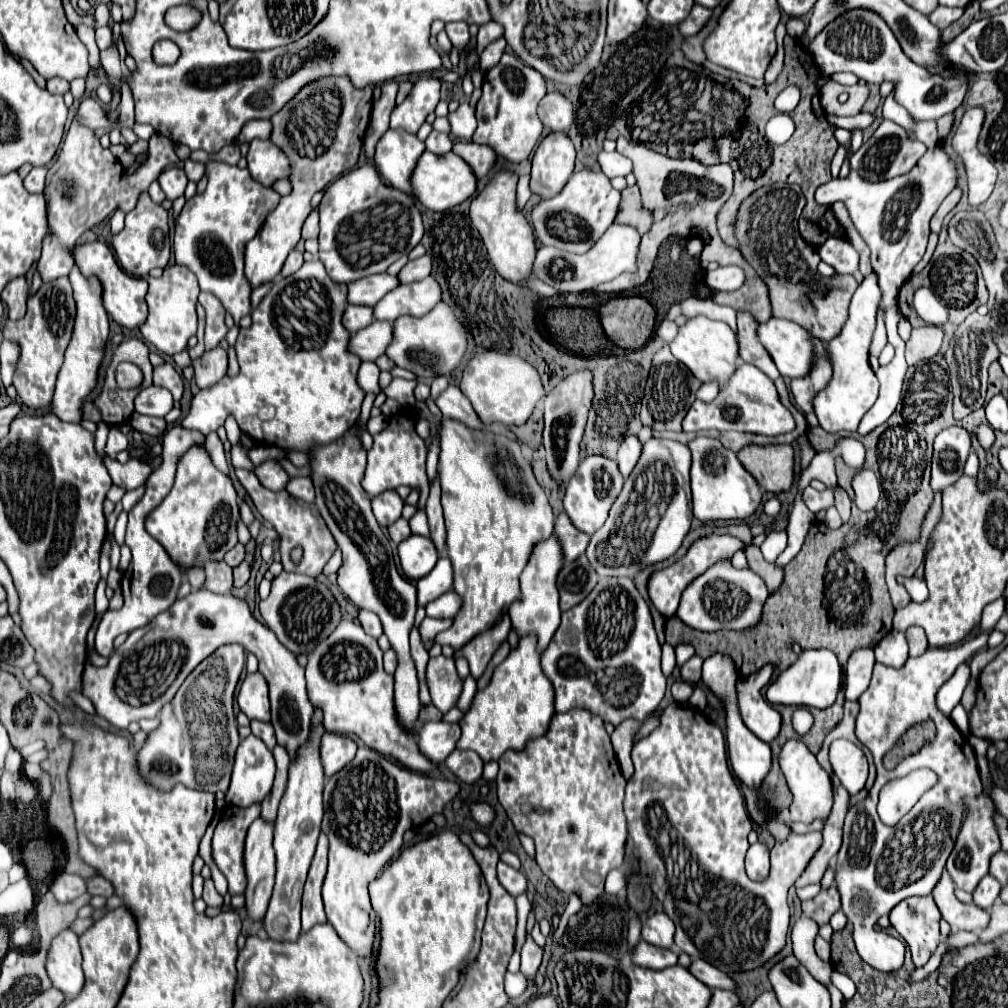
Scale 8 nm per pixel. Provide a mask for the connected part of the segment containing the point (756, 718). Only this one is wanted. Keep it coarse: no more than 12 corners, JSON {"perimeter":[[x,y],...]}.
{"perimeter":[[774,668],[736,684],[746,728],[766,744],[782,728],[780,712],[760,696]]}

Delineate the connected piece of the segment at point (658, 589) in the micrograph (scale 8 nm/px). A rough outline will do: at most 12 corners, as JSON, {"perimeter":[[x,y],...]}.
{"perimeter":[[732,536],[696,540],[688,554],[652,574],[654,606],[674,616],[684,588],[744,543]]}

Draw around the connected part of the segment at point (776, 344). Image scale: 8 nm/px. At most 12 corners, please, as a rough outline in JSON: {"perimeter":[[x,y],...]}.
{"perimeter":[[770,318],[758,338],[784,378],[806,378],[816,364],[810,332]]}

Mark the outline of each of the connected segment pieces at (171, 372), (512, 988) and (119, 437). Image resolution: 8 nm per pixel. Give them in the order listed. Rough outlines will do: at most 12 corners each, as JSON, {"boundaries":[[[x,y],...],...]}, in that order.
{"boundaries":[[[170,362],[154,368],[154,386],[182,398],[182,376]],[[507,971],[504,985],[508,996],[515,998],[528,988],[522,972]],[[116,428],[110,430],[106,442],[106,454],[116,458],[126,450],[128,440]]]}

